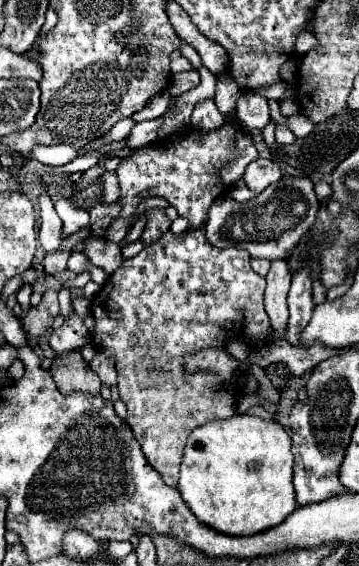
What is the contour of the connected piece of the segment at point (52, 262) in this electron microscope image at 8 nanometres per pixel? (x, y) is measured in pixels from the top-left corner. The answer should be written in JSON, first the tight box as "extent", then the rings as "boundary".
{"extent":[44,252,70,276],"boundary":[[[52,252],[52,254],[46,254],[44,256],[44,272],[50,274],[50,276],[56,276],[60,272],[66,270],[66,262],[68,262],[68,256],[70,254],[62,254],[62,252]]]}

